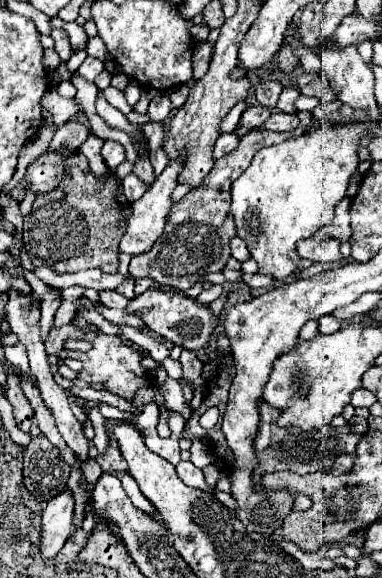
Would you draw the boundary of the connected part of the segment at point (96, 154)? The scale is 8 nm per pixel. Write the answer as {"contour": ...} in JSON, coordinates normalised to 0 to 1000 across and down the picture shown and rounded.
{"contour":[[[233,235],[233,239],[212,249],[212,256],[207,256],[207,260],[228,270],[233,287],[238,287],[238,294],[243,294],[243,301],[249,301],[254,308],[264,308],[264,304],[280,301],[280,287],[275,287],[275,280],[270,280],[270,273],[264,273],[264,253],[270,253],[270,242],[264,242],[264,239]]]}

